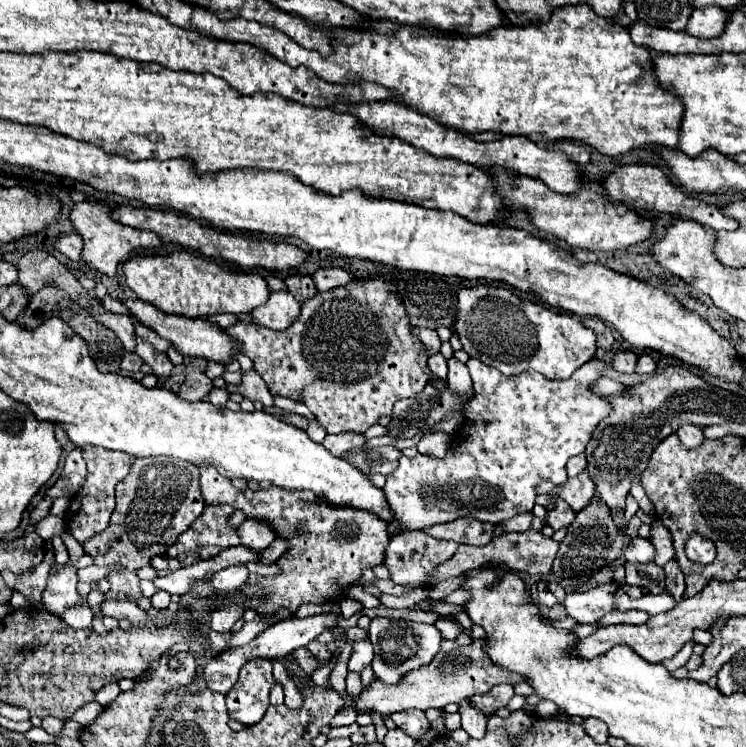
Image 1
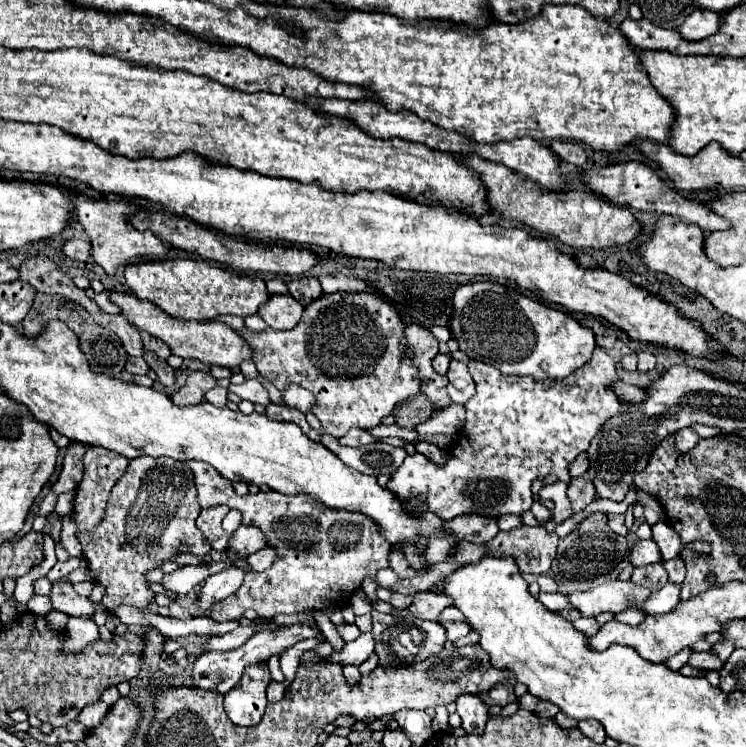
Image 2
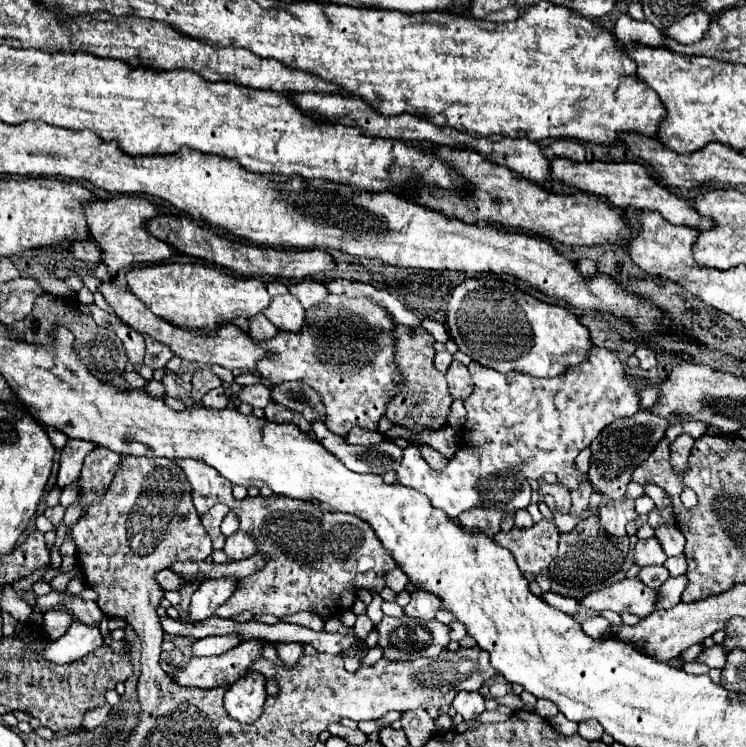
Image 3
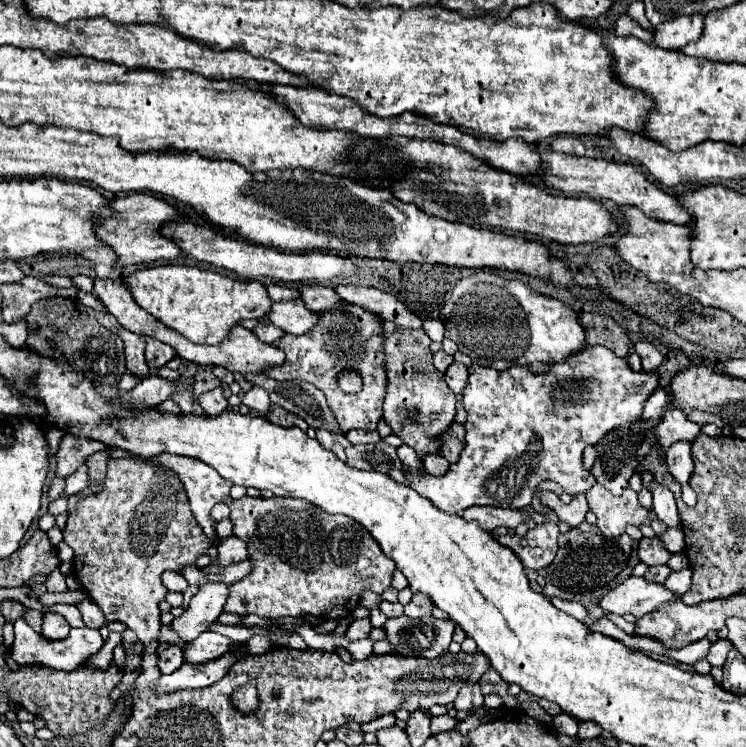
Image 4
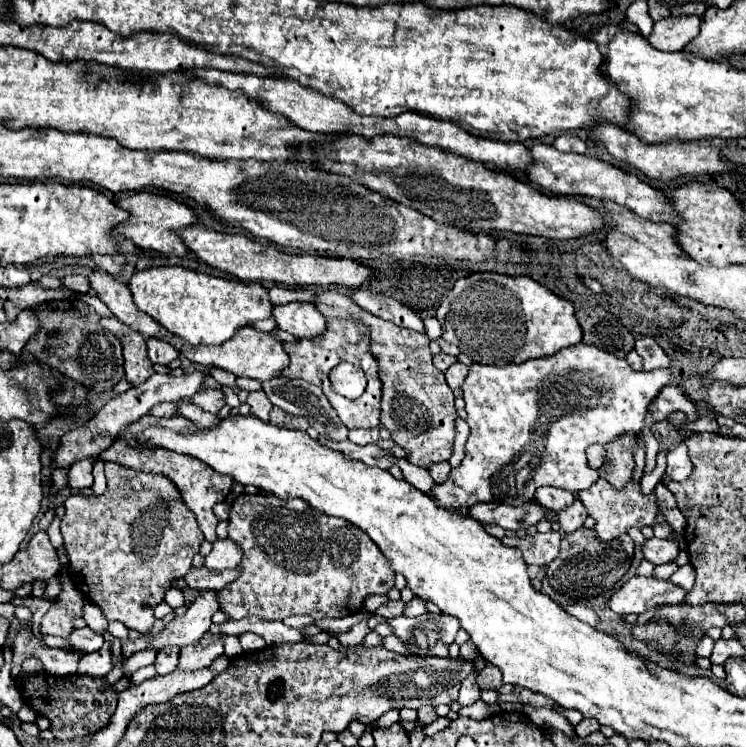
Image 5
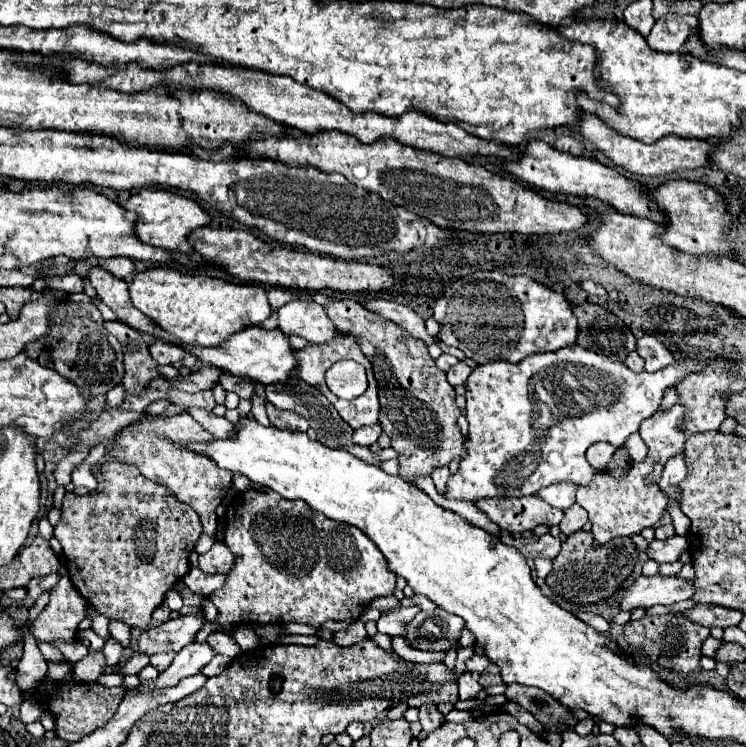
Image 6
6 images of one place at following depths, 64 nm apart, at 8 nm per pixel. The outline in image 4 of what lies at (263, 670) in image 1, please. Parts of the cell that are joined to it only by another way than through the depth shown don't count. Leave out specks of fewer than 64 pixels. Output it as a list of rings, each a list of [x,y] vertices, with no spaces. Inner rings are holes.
[[[248,684],[244,688],[238,688],[232,694],[232,704],[236,704],[236,708],[240,708],[242,712],[254,712],[256,710],[256,684]]]

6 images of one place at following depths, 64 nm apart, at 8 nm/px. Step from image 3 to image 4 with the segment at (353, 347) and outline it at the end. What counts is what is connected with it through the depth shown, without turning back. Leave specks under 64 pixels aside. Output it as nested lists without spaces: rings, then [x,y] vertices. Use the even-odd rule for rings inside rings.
[[[350,306],[346,310],[338,310],[334,314],[324,312],[320,314],[320,328],[312,334],[292,336],[286,334],[284,338],[274,342],[286,352],[286,362],[280,368],[272,368],[268,372],[270,378],[276,380],[306,380],[320,388],[326,394],[328,406],[332,408],[342,432],[362,428],[362,430],[376,430],[378,420],[382,418],[382,400],[386,394],[386,372],[384,372],[384,354],[382,354],[382,336],[378,334],[376,316],[364,312],[362,308]],[[350,318],[368,318],[364,330],[352,324]],[[352,366],[362,374],[364,390],[360,394],[344,394],[336,386],[336,372],[342,368]]]

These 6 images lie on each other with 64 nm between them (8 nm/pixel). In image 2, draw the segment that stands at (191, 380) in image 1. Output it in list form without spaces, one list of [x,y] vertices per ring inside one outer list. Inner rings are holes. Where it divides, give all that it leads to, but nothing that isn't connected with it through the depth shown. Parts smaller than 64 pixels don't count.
[[[196,370],[188,376],[186,384],[182,390],[174,392],[170,400],[176,406],[190,406],[190,404],[200,404],[204,400],[204,394],[212,390],[218,384],[218,380],[210,374],[210,370]]]

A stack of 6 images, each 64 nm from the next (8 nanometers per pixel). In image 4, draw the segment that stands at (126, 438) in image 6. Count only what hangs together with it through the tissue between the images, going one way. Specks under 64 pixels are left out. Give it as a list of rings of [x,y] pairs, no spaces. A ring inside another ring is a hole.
[[[110,448],[108,454],[112,458],[132,458],[132,460],[144,462],[148,466],[164,466],[164,468],[172,470],[178,476],[178,480],[184,484],[184,488],[186,488],[186,494],[188,494],[188,500],[190,500],[190,510],[196,516],[196,522],[202,526],[204,534],[210,540],[214,540],[214,528],[216,528],[216,524],[214,524],[214,520],[210,516],[210,510],[212,510],[214,502],[226,502],[228,504],[228,490],[232,486],[230,480],[220,480],[220,476],[216,476],[216,472],[212,472],[212,468],[208,468],[200,460],[192,460],[192,458],[176,456],[176,454],[168,454],[168,452],[162,452],[162,454],[156,454],[156,456],[150,456],[150,458],[142,458],[142,456],[134,456],[132,452],[126,452],[122,448]]]

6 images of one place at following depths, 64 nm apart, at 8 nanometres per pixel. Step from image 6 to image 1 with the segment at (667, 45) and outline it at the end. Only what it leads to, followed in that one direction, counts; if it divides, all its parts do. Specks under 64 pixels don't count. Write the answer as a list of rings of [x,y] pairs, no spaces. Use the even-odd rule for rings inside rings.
[[[696,8],[686,24],[686,32],[696,38],[716,38],[724,30],[726,10],[722,8]]]

